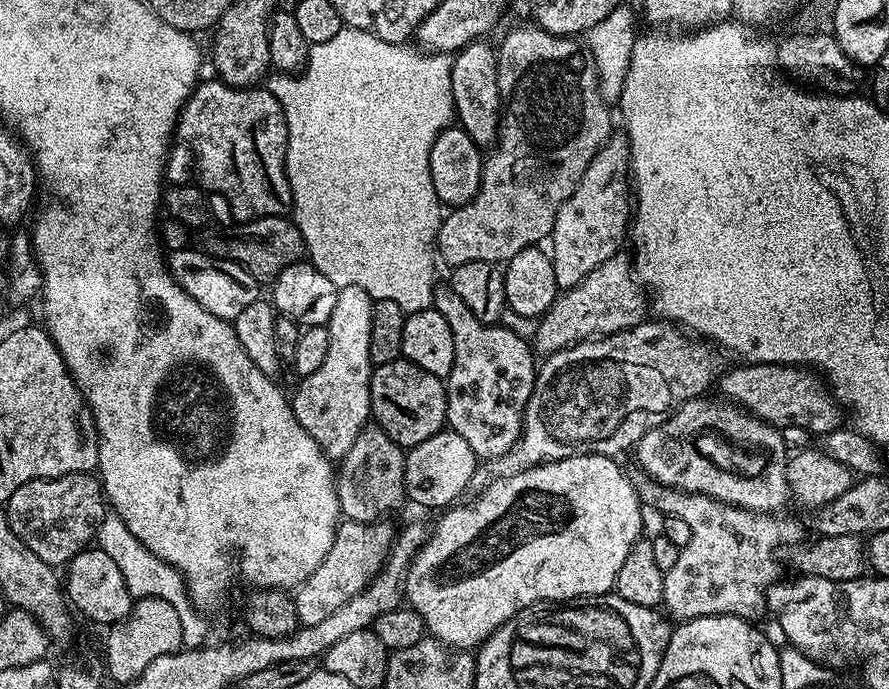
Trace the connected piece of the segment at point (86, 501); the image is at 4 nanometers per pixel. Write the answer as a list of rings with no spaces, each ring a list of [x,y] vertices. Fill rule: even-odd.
[[[79,472],[18,486],[6,501],[6,511],[9,526],[31,552],[42,562],[64,566],[93,543],[96,527],[106,515],[106,497],[95,475]]]

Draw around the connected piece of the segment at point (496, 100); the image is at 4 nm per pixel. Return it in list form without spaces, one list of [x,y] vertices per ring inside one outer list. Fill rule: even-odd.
[[[483,39],[474,40],[455,53],[452,56],[452,73],[450,74],[450,90],[456,107],[455,119],[458,121],[459,127],[464,128],[466,134],[470,134],[470,138],[474,138],[474,142],[482,150],[487,149],[495,141],[498,135],[498,121],[500,118],[500,94],[496,91],[497,49],[493,45],[491,48],[490,45],[484,43],[488,42]]]

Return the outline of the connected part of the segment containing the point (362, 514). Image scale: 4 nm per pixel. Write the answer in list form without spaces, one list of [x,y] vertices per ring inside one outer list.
[[[365,426],[360,433],[354,438],[354,446],[350,446],[350,450],[346,453],[343,460],[339,461],[338,471],[336,472],[336,493],[338,494],[338,502],[340,503],[340,514],[344,520],[353,520],[354,522],[374,522],[391,517],[391,512],[399,506],[400,503],[405,503],[406,493],[404,491],[404,458],[406,452],[399,444],[385,434],[379,426]]]

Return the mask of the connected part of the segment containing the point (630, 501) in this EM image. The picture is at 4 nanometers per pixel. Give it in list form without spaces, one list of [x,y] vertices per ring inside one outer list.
[[[571,456],[561,460],[546,460],[532,468],[521,468],[518,474],[502,476],[493,479],[484,488],[475,493],[469,504],[457,503],[443,513],[444,516],[429,531],[428,539],[416,551],[416,557],[408,566],[404,575],[402,596],[407,607],[421,616],[427,635],[439,640],[441,644],[452,650],[476,650],[485,644],[501,626],[508,620],[516,619],[516,615],[531,604],[543,604],[549,598],[559,598],[561,601],[578,600],[589,596],[607,596],[616,587],[616,575],[622,570],[622,562],[626,562],[626,554],[641,539],[644,528],[642,503],[637,492],[637,485],[628,481],[628,476],[616,465],[617,461],[611,456]]]

